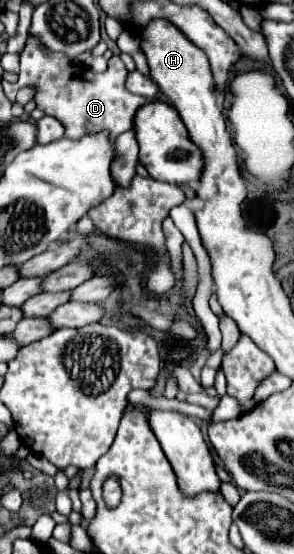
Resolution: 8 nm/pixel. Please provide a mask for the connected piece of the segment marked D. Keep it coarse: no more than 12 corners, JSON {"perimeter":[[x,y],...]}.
{"perimeter":[[28,38],[18,84],[78,140],[112,140],[148,102],[126,90],[120,56],[106,72]]}

